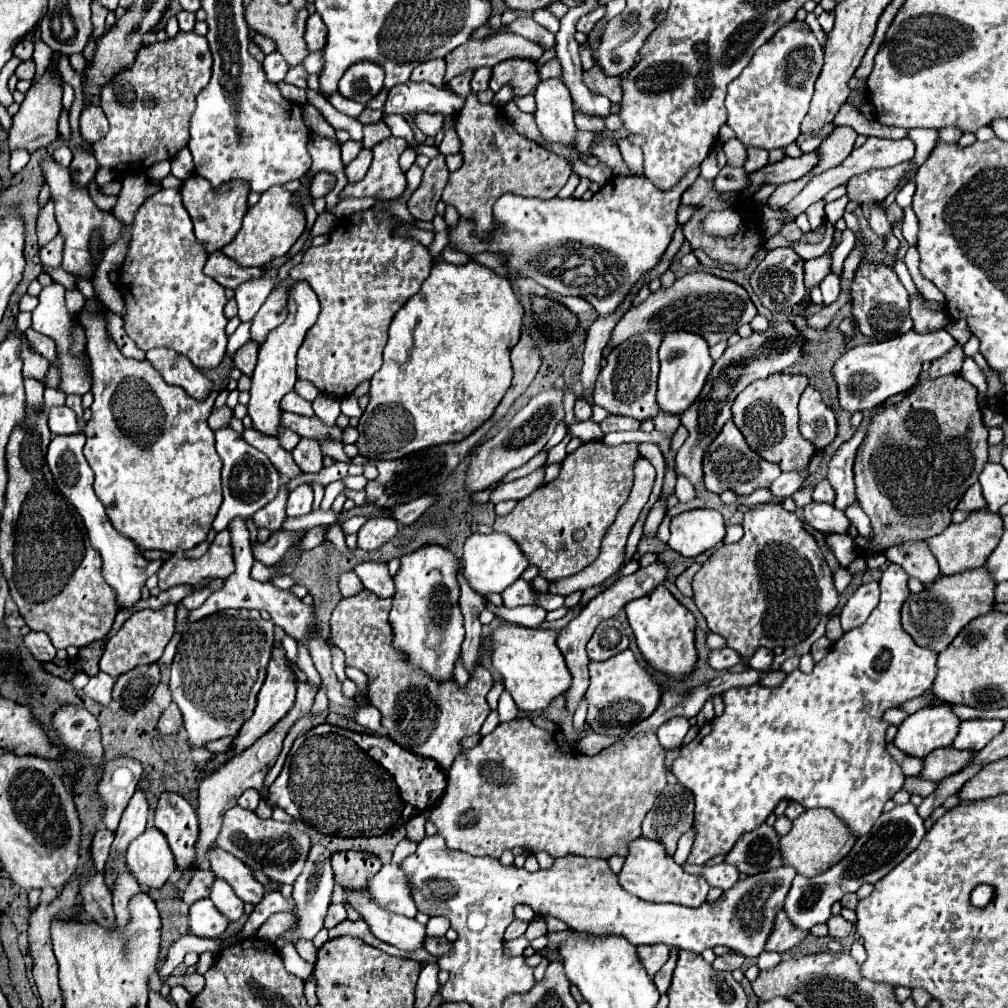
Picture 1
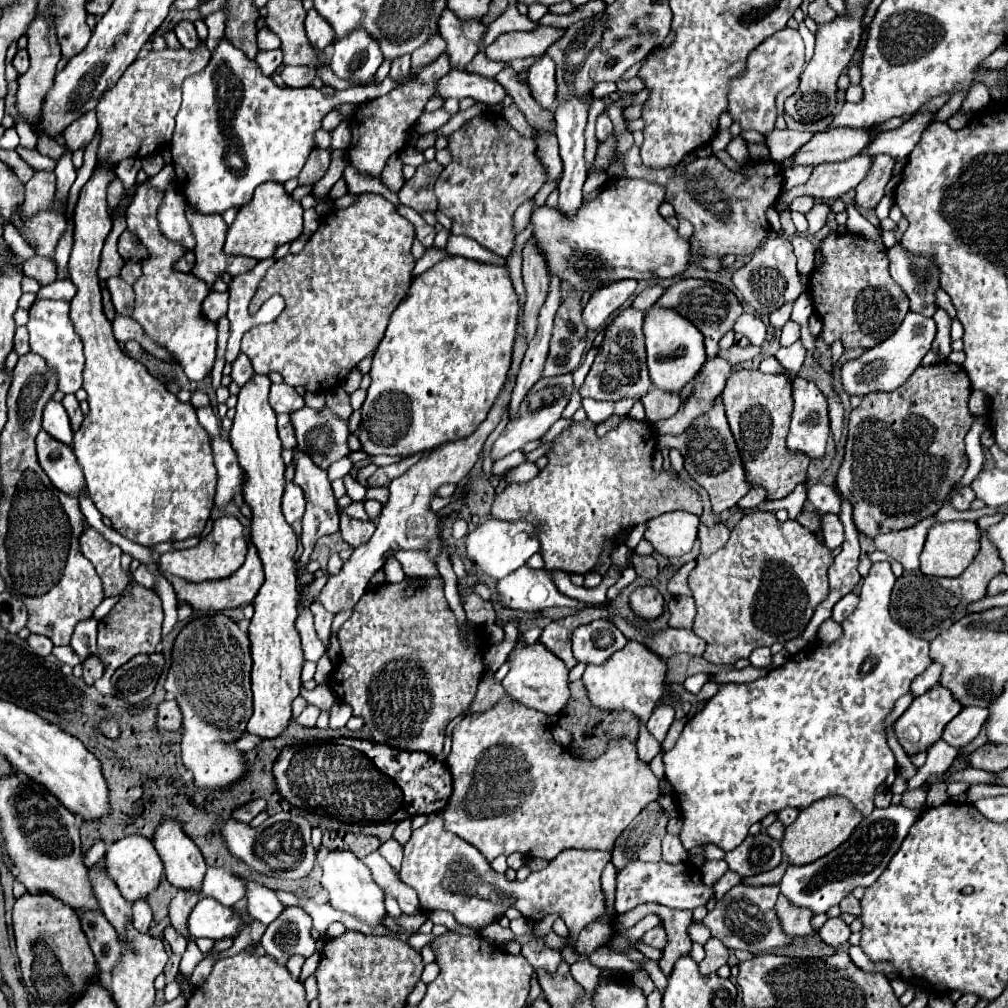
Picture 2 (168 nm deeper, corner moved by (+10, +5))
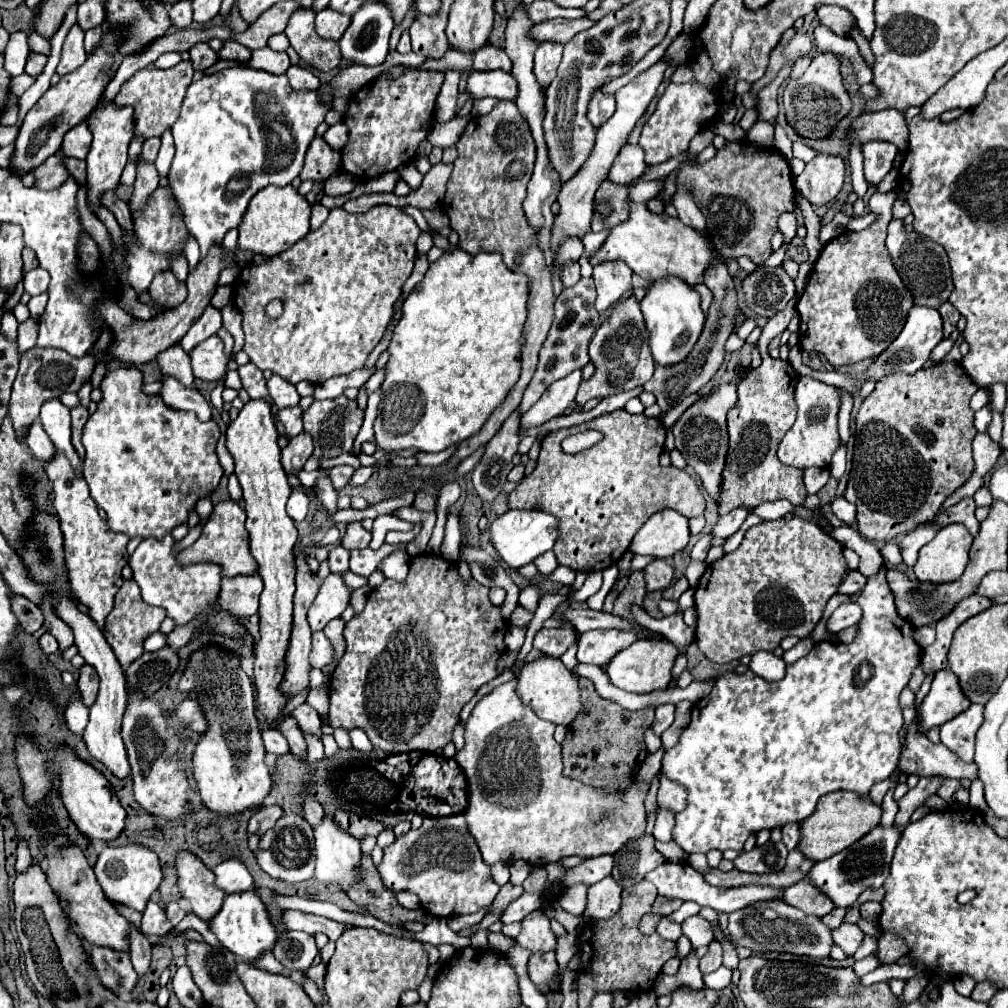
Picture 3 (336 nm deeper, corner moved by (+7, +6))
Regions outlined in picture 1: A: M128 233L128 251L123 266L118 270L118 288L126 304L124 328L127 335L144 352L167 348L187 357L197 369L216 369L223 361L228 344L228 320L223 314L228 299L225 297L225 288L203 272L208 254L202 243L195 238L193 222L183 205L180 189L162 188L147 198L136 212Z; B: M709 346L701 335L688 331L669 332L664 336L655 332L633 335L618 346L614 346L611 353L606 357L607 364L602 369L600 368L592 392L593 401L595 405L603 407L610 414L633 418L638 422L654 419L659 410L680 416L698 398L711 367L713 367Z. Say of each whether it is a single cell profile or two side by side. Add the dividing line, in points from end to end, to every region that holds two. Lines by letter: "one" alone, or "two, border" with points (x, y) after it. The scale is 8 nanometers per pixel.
A: one
B: two, border (662, 336), (657, 347), (659, 367), (657, 390), (655, 393), (655, 400), (660, 409)

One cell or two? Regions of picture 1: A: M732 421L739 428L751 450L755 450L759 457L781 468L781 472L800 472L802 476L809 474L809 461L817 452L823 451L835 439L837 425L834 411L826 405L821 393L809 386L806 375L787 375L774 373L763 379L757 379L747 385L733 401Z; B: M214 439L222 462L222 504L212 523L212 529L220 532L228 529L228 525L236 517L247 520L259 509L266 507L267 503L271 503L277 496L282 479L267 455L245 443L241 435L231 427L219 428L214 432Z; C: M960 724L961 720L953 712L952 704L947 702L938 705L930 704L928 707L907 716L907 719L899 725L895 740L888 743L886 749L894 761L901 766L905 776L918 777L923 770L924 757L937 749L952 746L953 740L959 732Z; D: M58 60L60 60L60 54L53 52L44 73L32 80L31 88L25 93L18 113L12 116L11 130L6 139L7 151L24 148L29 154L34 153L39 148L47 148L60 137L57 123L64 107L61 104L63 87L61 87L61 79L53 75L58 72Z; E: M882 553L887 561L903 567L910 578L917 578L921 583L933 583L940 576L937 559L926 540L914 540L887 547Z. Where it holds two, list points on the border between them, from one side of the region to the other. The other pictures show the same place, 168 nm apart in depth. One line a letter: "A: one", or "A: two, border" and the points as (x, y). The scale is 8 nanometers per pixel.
A: two, border (808, 386), (800, 394), (797, 404), (799, 415), (798, 430), (817, 451)
B: one
C: two, border (892, 743), (908, 754), (923, 758)
D: one
E: one

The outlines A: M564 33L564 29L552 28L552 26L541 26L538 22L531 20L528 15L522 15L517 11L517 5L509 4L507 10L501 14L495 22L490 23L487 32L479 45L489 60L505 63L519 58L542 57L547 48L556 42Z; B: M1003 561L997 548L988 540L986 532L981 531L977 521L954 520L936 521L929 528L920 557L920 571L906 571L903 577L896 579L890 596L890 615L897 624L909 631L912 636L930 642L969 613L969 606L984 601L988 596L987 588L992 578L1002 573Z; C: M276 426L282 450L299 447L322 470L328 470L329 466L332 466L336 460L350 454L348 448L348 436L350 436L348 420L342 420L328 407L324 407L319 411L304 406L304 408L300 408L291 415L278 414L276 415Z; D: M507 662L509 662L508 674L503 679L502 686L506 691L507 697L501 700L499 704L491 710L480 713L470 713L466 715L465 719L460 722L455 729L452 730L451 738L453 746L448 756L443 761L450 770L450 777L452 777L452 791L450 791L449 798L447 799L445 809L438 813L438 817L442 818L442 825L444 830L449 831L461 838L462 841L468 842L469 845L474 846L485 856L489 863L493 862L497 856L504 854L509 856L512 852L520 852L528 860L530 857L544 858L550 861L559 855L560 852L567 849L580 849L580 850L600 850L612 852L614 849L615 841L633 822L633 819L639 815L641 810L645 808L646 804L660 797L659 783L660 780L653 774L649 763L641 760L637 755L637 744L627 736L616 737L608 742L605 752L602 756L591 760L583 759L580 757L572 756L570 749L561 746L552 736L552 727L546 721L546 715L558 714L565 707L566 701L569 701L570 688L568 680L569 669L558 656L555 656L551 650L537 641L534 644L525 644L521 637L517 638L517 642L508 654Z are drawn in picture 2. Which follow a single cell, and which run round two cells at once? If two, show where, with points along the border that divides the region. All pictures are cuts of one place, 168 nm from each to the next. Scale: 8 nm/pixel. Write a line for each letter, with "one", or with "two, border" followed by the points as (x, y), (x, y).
A: two, border (540, 25), (532, 30), (505, 31), (481, 50)
B: two, border (982, 531), (978, 551), (959, 575), (932, 576), (922, 573), (920, 570)
C: two, border (290, 415), (289, 418), (295, 435), (296, 446)
D: two, border (507, 696), (510, 696), (526, 707), (532, 707), (546, 714)

